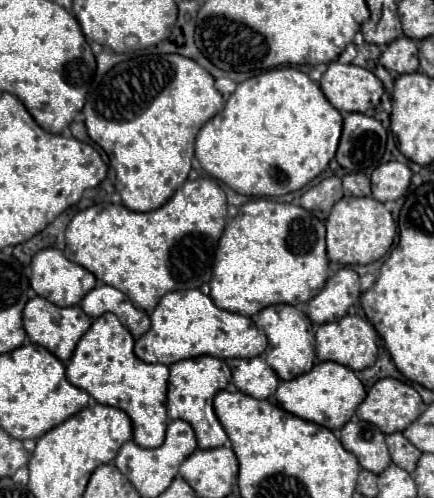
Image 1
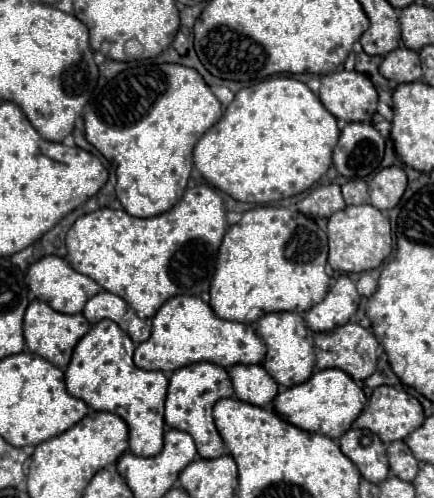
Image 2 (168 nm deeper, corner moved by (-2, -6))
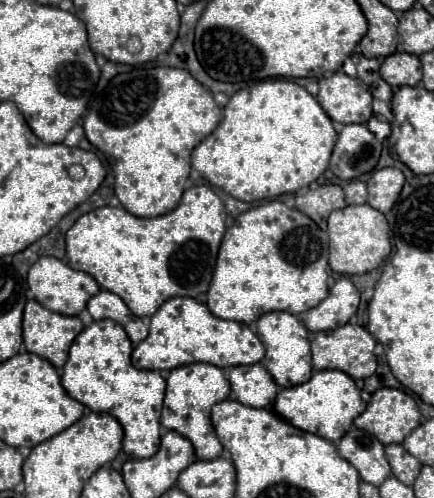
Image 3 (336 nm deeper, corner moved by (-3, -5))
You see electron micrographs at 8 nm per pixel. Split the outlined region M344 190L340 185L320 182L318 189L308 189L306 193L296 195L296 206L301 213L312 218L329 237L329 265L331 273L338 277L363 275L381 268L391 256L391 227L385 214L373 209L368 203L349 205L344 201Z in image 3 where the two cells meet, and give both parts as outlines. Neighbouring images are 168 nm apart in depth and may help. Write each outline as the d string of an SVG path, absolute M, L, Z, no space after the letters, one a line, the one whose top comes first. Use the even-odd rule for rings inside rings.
M320 182L318 189L308 189L306 193L296 195L295 208L308 215L316 225L320 226L320 229L327 232L330 213L347 207L344 195L342 186L329 182L325 185L325 182Z
M368 203L349 205L343 209L332 211L327 221L329 237L329 265L331 273L338 277L363 275L369 271L381 268L391 256L392 234L391 227L385 214L373 209Z

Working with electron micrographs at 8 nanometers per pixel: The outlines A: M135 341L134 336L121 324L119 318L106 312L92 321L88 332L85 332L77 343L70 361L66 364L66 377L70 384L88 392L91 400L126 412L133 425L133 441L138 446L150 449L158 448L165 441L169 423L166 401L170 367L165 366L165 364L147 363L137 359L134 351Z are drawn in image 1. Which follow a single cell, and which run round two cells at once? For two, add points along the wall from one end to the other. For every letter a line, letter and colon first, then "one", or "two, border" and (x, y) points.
A: one

